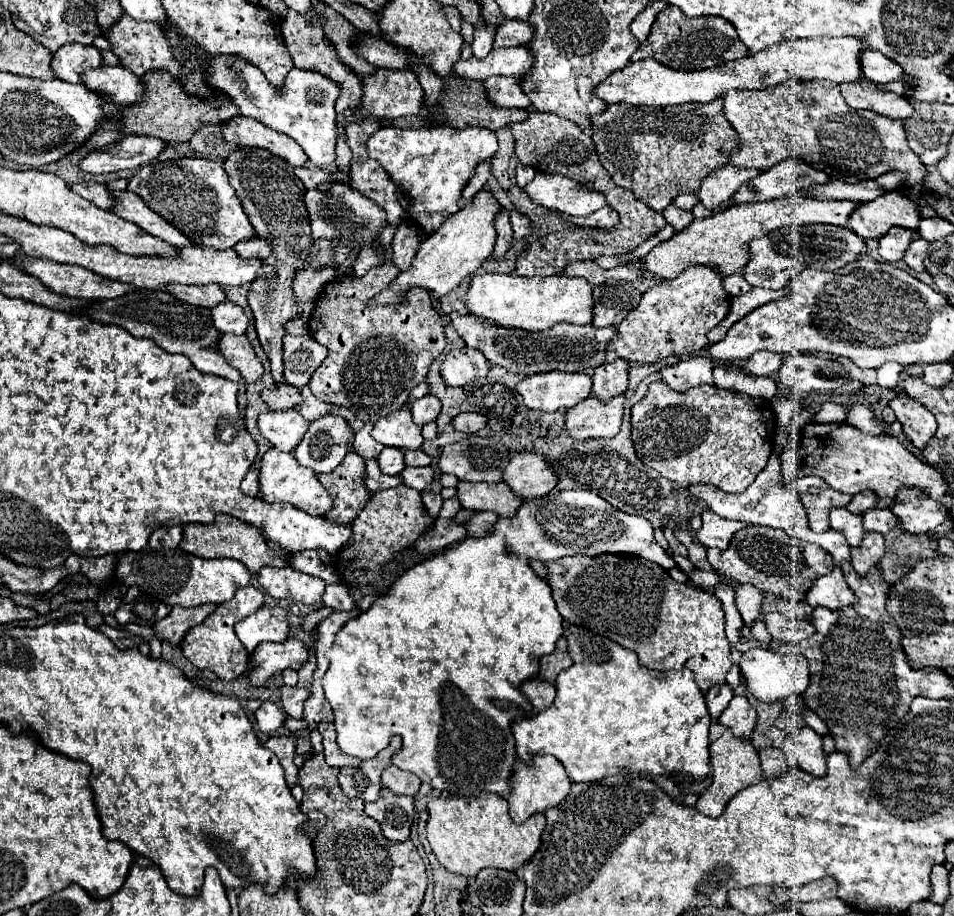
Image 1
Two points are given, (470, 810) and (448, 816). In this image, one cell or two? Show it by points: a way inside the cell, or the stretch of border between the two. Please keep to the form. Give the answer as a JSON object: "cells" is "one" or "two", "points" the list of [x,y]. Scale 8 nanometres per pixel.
{"cells":"one","points":[[461,817]]}

